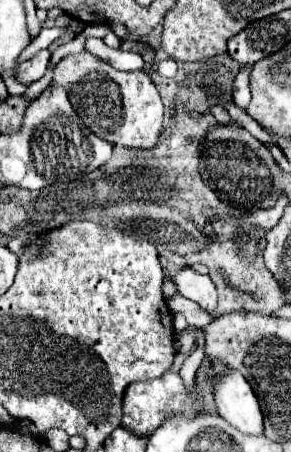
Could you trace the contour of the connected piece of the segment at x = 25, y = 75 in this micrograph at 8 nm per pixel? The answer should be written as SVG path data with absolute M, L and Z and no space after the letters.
M41 50L41 52L39 52L39 54L35 54L31 60L23 62L23 64L19 66L17 82L19 82L19 84L29 86L31 82L39 80L39 78L45 74L47 62L49 62L49 52L47 52L47 50Z

